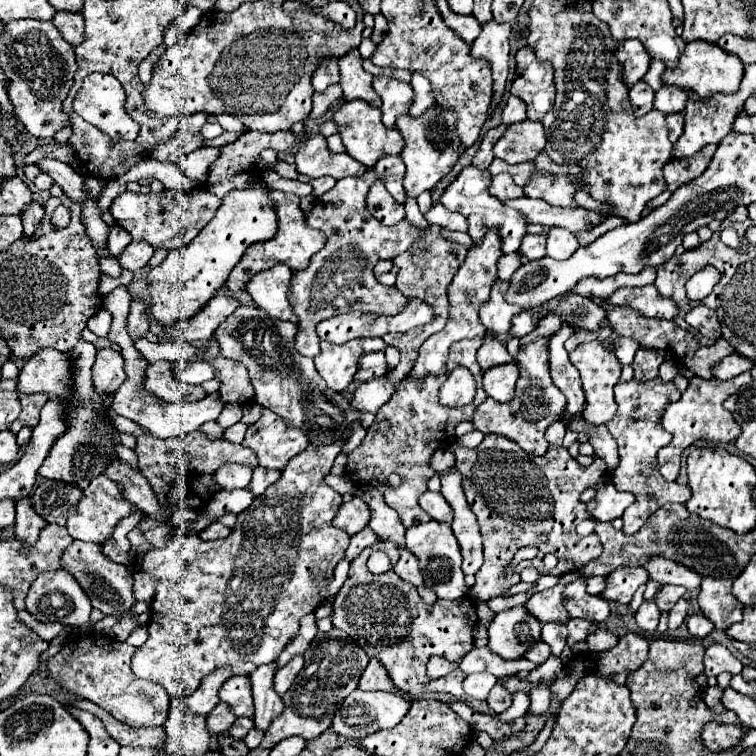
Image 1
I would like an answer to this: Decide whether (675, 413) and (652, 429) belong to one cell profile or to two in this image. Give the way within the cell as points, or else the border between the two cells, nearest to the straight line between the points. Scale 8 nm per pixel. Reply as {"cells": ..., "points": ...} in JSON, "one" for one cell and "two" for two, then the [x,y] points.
{"cells":"two","points":[[659,468],[658,452],[663,447],[668,446],[673,438],[672,434],[664,428],[662,416],[671,403],[677,402],[681,398],[681,394]]}

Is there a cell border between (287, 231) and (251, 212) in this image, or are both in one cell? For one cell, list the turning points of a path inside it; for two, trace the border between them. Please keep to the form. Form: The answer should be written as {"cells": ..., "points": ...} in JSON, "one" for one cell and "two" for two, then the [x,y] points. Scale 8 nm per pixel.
{"cells":"two","points":[[236,266],[250,244],[271,240],[276,235],[278,217],[276,216],[271,198],[268,198],[266,194],[266,186]]}

